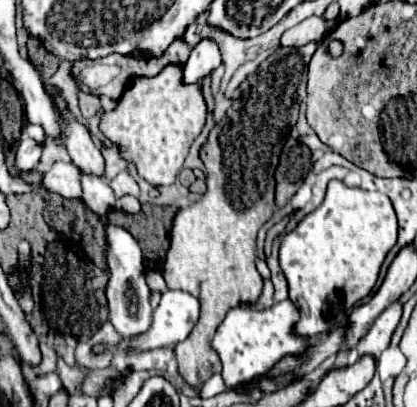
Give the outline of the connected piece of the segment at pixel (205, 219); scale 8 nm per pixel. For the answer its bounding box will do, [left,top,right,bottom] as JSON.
[163,48,307,386]

